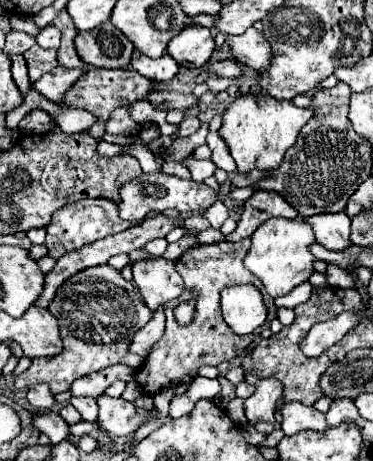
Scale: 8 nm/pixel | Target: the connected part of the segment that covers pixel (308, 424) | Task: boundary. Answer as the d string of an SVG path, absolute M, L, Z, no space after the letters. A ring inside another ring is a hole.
M285 403L283 405L283 421L281 421L281 431L285 435L295 435L299 431L317 431L323 433L329 429L325 415L317 411L315 407L299 405L299 403Z

